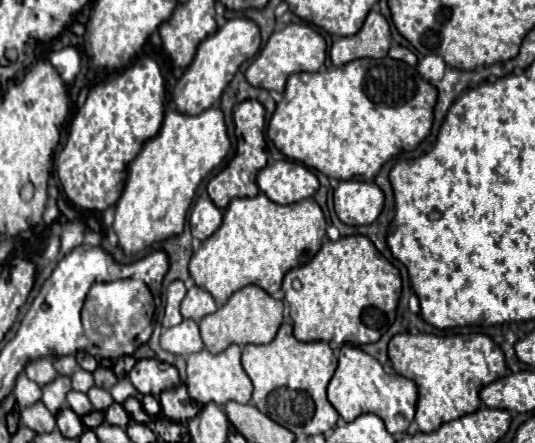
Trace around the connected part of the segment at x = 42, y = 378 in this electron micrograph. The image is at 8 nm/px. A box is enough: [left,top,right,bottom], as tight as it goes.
[26,358,56,386]

